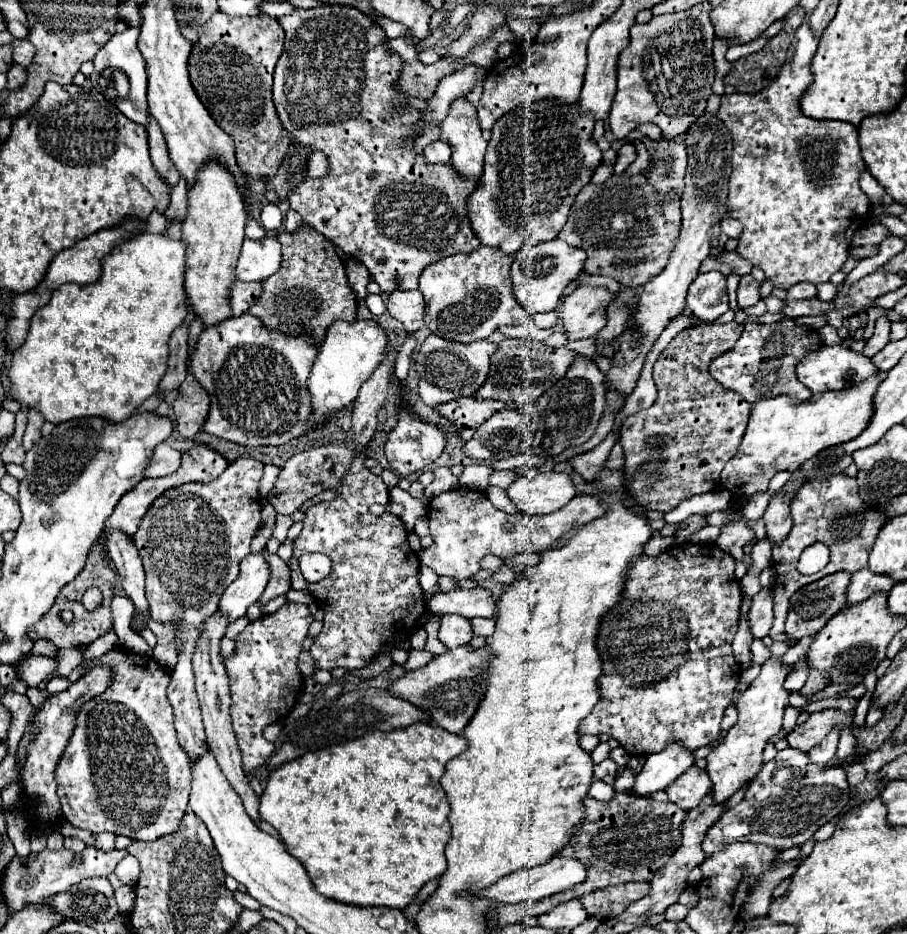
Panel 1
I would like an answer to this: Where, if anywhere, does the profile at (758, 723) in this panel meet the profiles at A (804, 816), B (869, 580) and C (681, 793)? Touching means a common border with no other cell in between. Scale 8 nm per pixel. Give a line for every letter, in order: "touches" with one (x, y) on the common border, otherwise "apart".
A: touches (755, 774)
B: apart
C: touches (710, 779)

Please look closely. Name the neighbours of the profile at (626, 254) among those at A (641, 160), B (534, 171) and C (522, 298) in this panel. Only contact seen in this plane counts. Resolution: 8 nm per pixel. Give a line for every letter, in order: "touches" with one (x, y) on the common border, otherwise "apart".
A: touches (633, 174)
B: touches (572, 205)
C: touches (578, 248)

